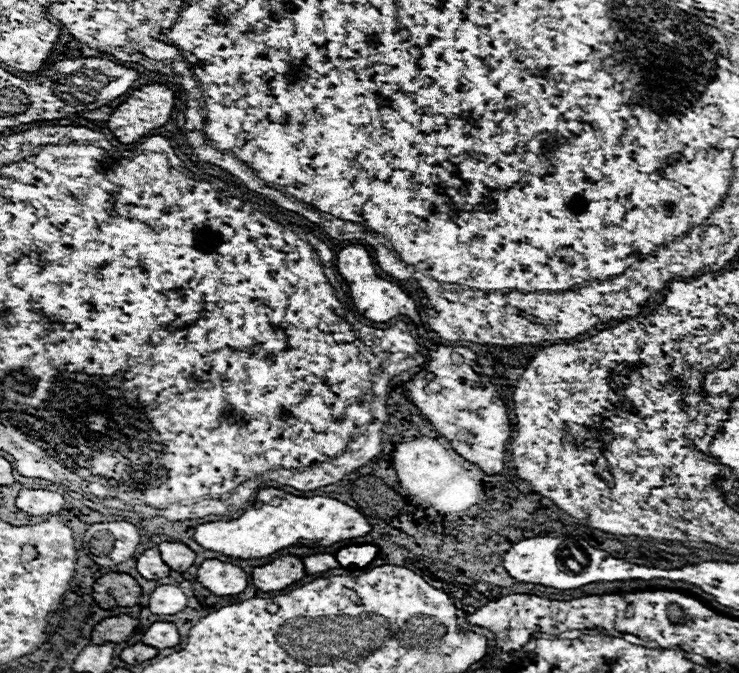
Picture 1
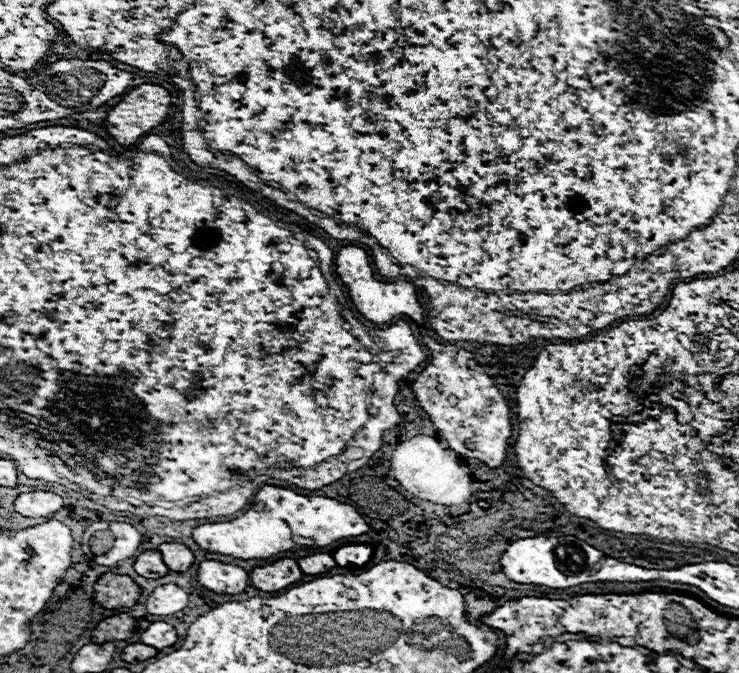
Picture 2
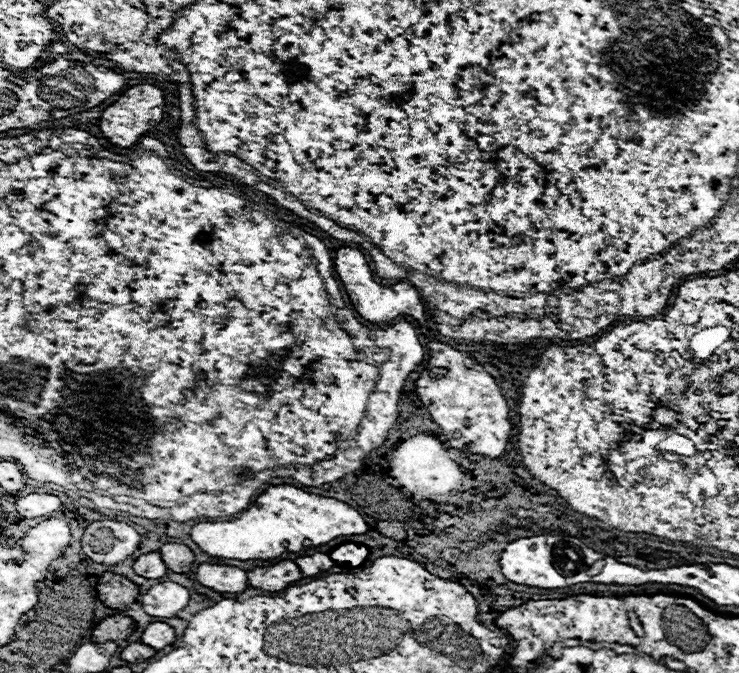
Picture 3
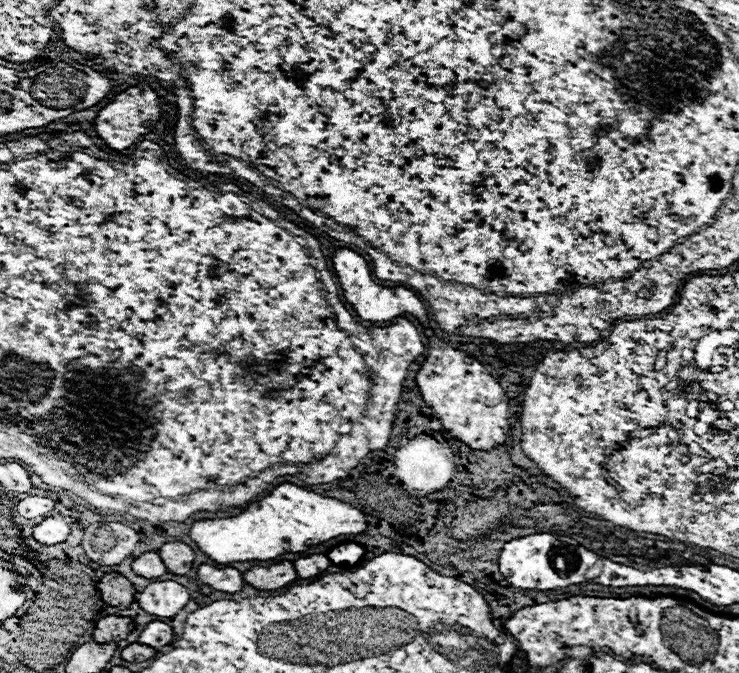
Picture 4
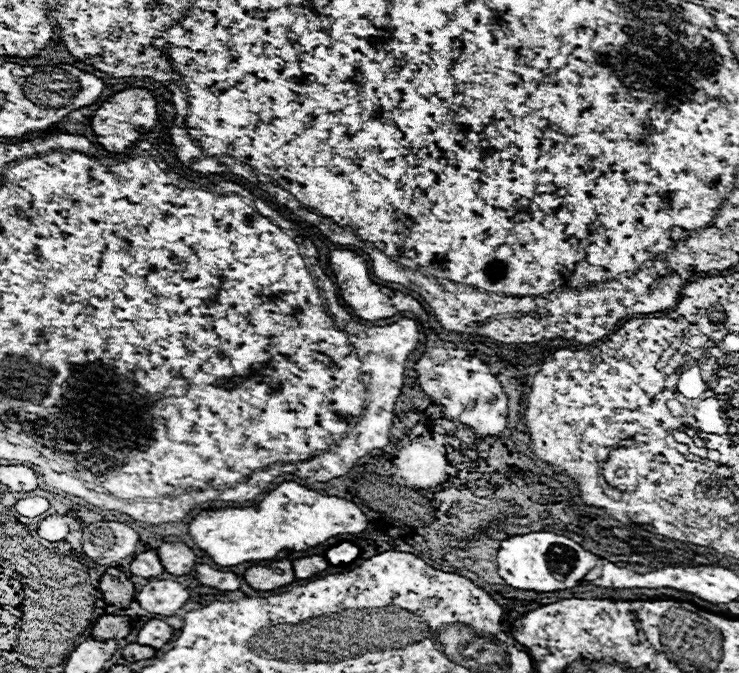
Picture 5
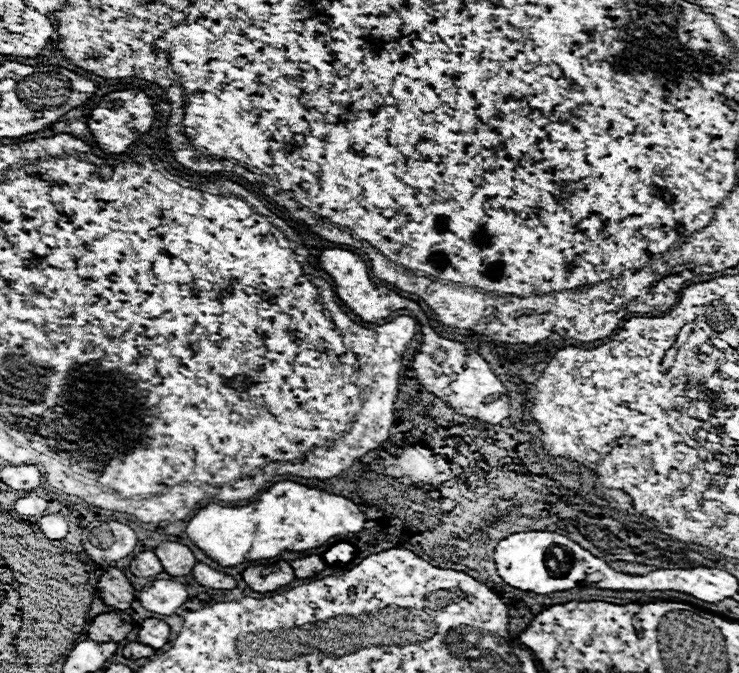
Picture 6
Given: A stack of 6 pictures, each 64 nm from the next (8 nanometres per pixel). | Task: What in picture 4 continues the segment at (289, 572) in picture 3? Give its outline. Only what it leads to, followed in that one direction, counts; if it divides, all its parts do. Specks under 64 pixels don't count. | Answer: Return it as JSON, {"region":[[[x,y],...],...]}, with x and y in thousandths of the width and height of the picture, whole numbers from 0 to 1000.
{"region":[[[382,832],[379,838],[368,838],[363,844],[344,841],[330,853],[330,862],[349,877],[376,877],[376,874],[390,871],[401,859],[403,853],[392,832]]]}

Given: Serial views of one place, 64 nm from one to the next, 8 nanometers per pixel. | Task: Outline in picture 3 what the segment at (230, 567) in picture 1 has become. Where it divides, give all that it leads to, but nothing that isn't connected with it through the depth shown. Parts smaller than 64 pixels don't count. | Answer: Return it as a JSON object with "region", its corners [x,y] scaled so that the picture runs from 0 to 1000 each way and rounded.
{"region":[[[271,838],[265,856],[273,871],[292,880],[330,880],[336,871],[333,850],[306,838]]]}

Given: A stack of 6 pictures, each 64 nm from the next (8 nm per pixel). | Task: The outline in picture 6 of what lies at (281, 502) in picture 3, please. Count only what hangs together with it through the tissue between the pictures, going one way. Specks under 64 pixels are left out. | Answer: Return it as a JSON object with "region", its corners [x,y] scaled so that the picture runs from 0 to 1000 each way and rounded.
{"region":[[[392,713],[371,719],[355,740],[338,752],[303,755],[284,749],[271,755],[252,782],[254,799],[298,841],[319,841],[341,832],[363,832],[384,817],[409,820],[436,811],[441,802],[465,793],[490,790],[495,779],[487,755],[455,734],[425,728]]]}

